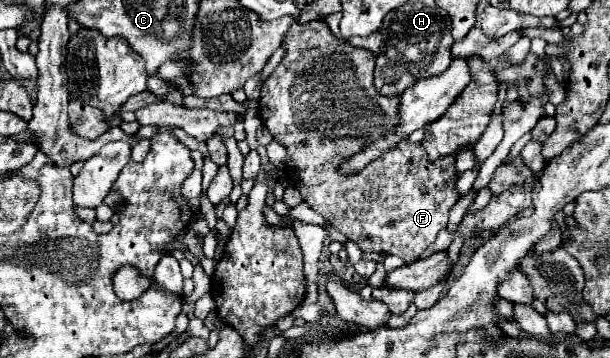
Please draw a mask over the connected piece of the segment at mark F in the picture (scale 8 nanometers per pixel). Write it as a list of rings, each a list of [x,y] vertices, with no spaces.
[[[313,20],[313,22],[307,22],[307,24],[299,24],[299,22],[293,22],[283,38],[283,50],[285,50],[285,56],[281,60],[281,64],[275,68],[275,72],[271,74],[271,78],[263,84],[261,88],[261,100],[259,100],[259,114],[261,114],[261,120],[263,124],[267,126],[267,130],[273,134],[273,138],[287,148],[287,176],[291,180],[295,180],[303,200],[315,210],[319,212],[333,228],[337,228],[341,234],[345,234],[351,242],[355,242],[361,252],[387,252],[387,254],[395,254],[395,256],[401,256],[407,264],[413,262],[415,258],[419,258],[437,238],[437,234],[447,226],[447,216],[449,216],[449,210],[451,206],[457,202],[457,190],[455,190],[455,182],[457,182],[457,174],[455,174],[455,162],[453,160],[435,160],[435,162],[429,162],[427,158],[427,152],[423,150],[421,144],[409,144],[407,140],[399,146],[395,146],[391,152],[385,152],[383,156],[379,156],[379,160],[375,160],[375,164],[369,164],[367,168],[363,168],[363,172],[359,176],[353,176],[351,180],[343,180],[343,176],[339,176],[339,172],[335,172],[335,164],[339,164],[339,160],[347,160],[347,156],[351,156],[351,152],[359,152],[359,148],[365,148],[369,144],[369,140],[377,140],[379,134],[387,132],[387,128],[391,128],[391,124],[395,124],[395,108],[399,108],[399,98],[391,98],[391,96],[381,96],[375,86],[373,86],[373,70],[375,70],[375,56],[373,52],[365,50],[365,48],[355,48],[351,46],[347,40],[343,38],[335,38],[331,34],[331,30],[327,28],[327,24],[323,20]]]

